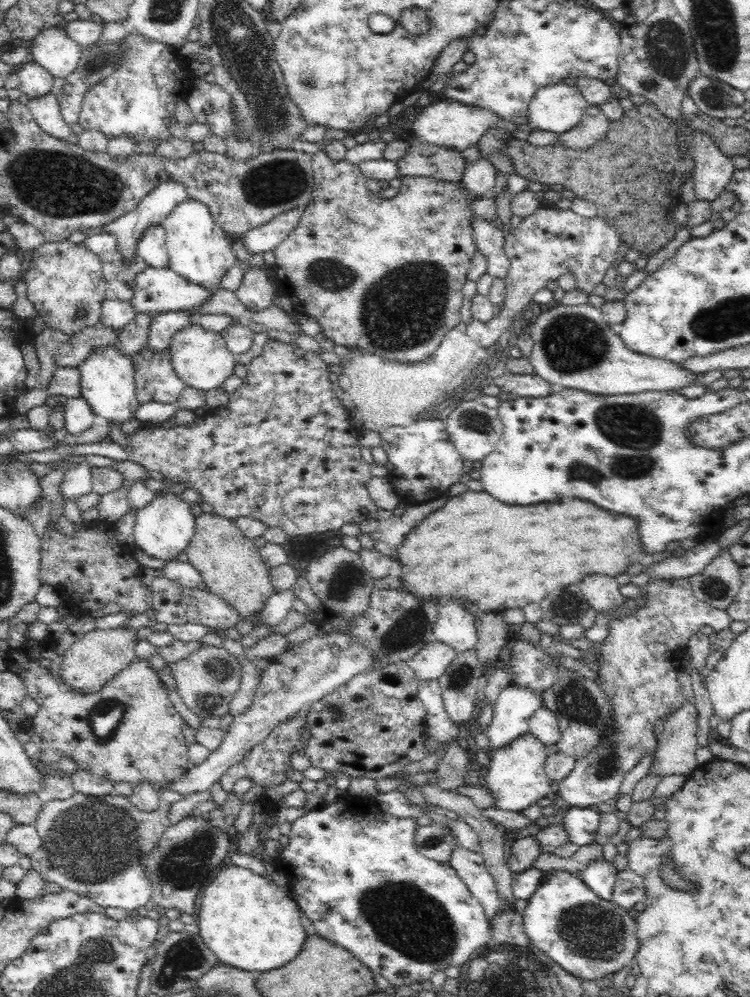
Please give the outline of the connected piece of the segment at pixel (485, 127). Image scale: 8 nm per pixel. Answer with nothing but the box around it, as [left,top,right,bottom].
[412,100,500,152]

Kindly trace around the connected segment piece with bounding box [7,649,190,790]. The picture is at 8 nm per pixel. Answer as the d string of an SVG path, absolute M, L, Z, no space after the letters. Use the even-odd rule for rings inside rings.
M10 649L7 651L8 662L17 668L16 674L20 676L27 688L27 695L38 704L38 710L33 719L33 729L42 738L38 743L40 753L37 759L50 764L58 762L66 756L70 756L76 762L77 768L88 768L98 776L103 776L112 782L129 782L132 786L140 780L145 780L156 786L157 790L163 790L163 785L170 780L178 778L182 772L190 768L188 762L188 744L182 735L182 726L186 721L178 713L169 699L164 684L158 678L158 673L149 664L150 658L137 656L124 670L120 670L112 680L108 680L102 688L96 692L78 692L68 686L61 673L52 675L50 667L43 667L35 660L30 660L22 649ZM115 703L121 704L123 715L116 728L102 738L92 734L92 717L110 711Z

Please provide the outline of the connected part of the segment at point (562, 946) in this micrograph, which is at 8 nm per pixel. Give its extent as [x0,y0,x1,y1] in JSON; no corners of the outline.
[522,871,640,981]

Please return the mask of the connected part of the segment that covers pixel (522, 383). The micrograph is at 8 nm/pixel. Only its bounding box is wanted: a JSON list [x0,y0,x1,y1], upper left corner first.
[494,373,553,397]

